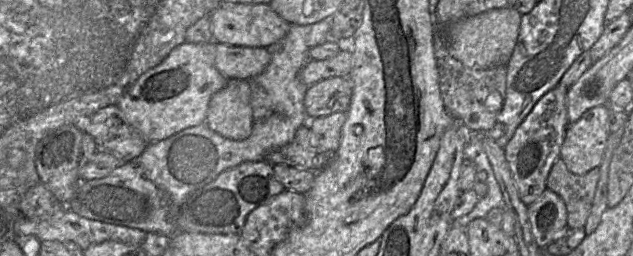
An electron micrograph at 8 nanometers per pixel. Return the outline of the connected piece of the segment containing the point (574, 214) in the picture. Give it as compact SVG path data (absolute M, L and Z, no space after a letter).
M561 158L553 164L546 187L564 200L567 209L567 228L584 228L599 178L600 168L593 168L584 175L577 175L569 171Z

